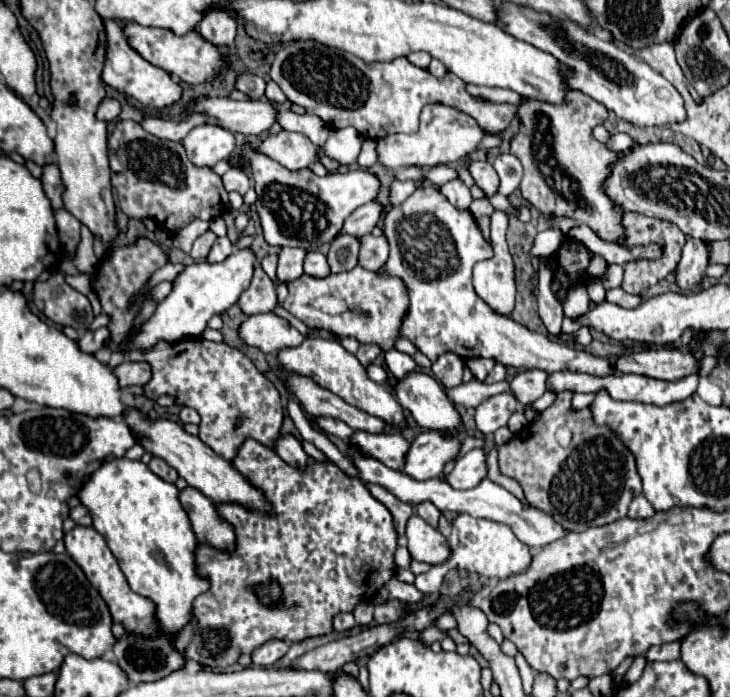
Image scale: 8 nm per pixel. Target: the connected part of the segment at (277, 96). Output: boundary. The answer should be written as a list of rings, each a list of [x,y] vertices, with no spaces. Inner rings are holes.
[[[268,81],[268,85],[266,85],[266,97],[268,97],[272,103],[278,103],[278,105],[286,101],[286,97],[284,97],[282,89],[280,89],[274,81]]]

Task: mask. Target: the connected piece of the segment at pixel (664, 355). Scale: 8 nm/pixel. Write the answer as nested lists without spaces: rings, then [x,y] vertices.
[[[648,349],[642,353],[630,353],[620,357],[614,367],[620,373],[640,373],[664,381],[680,381],[700,369],[692,351],[678,349]]]

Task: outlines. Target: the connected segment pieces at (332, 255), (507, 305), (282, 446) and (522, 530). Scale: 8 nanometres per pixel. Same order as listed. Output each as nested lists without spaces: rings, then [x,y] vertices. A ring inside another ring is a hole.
[[[338,235],[330,241],[328,251],[328,265],[332,273],[350,271],[358,265],[358,251],[360,251],[360,239],[352,235]]]
[[[494,211],[490,215],[490,227],[492,227],[492,249],[494,255],[488,261],[478,261],[474,265],[474,289],[476,293],[500,315],[510,315],[514,309],[514,295],[516,295],[516,281],[514,281],[514,261],[508,251],[506,243],[506,231],[508,231],[508,215],[504,211]]]
[[[280,435],[280,441],[276,441],[274,451],[292,467],[306,467],[308,455],[304,453],[300,441],[294,435]]]
[[[348,443],[348,459],[350,463],[358,469],[358,475],[362,481],[366,483],[376,483],[382,485],[384,489],[388,489],[396,499],[400,499],[402,503],[408,505],[418,505],[422,501],[430,501],[434,503],[440,511],[456,511],[456,513],[468,513],[472,517],[484,517],[490,521],[500,521],[506,523],[520,541],[524,541],[530,547],[544,547],[560,537],[566,535],[564,527],[554,523],[554,519],[550,515],[546,515],[544,511],[530,507],[530,509],[522,509],[522,503],[508,493],[504,487],[492,483],[490,479],[484,479],[480,485],[472,487],[472,489],[452,489],[448,485],[448,481],[444,481],[444,477],[432,477],[428,481],[416,481],[414,477],[408,477],[402,471],[396,469],[388,469],[382,461],[376,461],[374,457],[368,457],[366,453],[360,453],[360,449],[356,449],[356,445]]]

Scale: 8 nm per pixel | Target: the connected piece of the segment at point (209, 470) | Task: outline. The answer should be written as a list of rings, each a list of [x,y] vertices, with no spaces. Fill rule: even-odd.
[[[126,409],[124,421],[130,425],[130,429],[138,435],[136,441],[150,451],[152,455],[160,457],[166,461],[170,467],[178,471],[186,483],[198,491],[202,491],[208,499],[214,503],[240,503],[250,509],[260,509],[260,511],[270,511],[270,503],[264,499],[264,495],[252,487],[234,467],[230,461],[218,457],[208,445],[204,445],[198,437],[190,435],[184,431],[182,425],[170,421],[170,419],[148,419],[142,411],[138,409]]]

